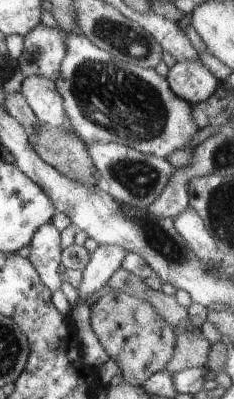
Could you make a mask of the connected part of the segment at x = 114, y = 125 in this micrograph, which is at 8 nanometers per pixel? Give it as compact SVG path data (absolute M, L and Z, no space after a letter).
M63 32L64 42L66 45L66 54L62 59L60 65L60 74L56 79L56 86L58 87L59 93L63 98L63 103L68 115L68 118L73 124L74 131L79 135L80 139L85 141L85 143L90 144L93 142L117 142L127 147L136 149L138 152L146 153L147 155L154 155L158 158L165 158L174 151L188 149L185 147L185 143L192 139L193 135L197 133L201 128L195 123L192 116L192 105L187 103L184 99L177 97L172 92L169 82L165 76L161 76L155 68L142 68L137 64L125 63L120 59L115 59L111 54L106 51L100 50L96 45L93 45L89 38L85 34L78 34L77 32Z

